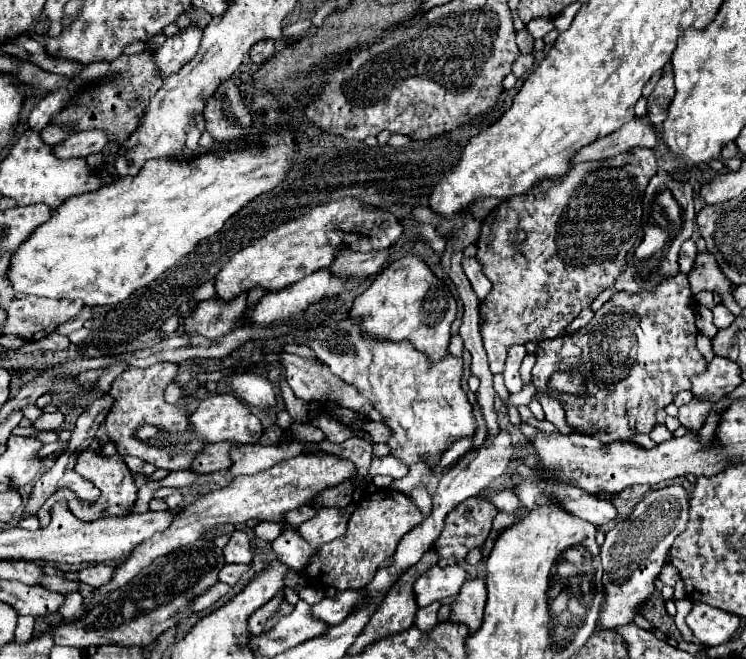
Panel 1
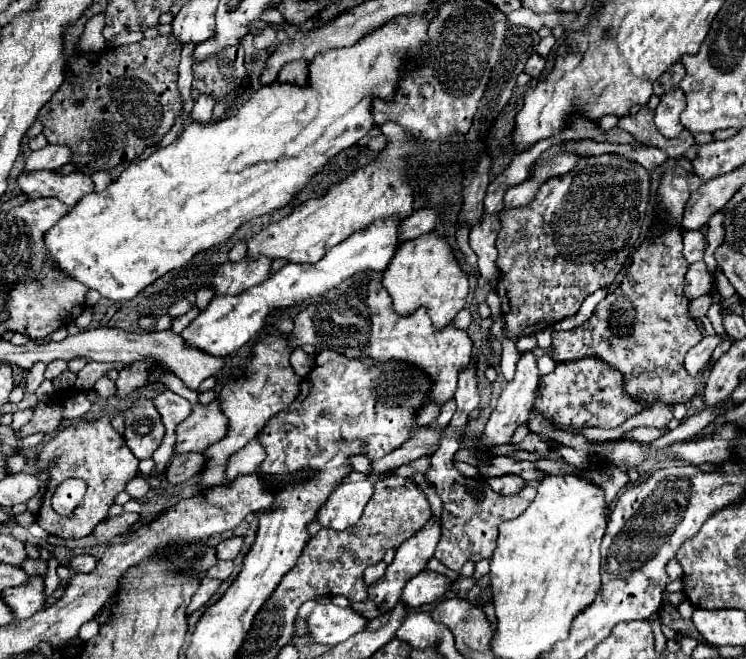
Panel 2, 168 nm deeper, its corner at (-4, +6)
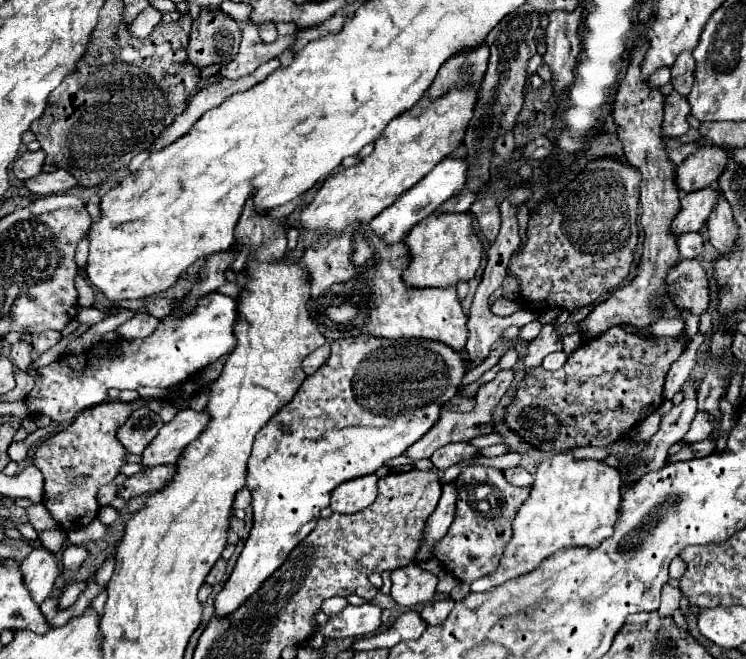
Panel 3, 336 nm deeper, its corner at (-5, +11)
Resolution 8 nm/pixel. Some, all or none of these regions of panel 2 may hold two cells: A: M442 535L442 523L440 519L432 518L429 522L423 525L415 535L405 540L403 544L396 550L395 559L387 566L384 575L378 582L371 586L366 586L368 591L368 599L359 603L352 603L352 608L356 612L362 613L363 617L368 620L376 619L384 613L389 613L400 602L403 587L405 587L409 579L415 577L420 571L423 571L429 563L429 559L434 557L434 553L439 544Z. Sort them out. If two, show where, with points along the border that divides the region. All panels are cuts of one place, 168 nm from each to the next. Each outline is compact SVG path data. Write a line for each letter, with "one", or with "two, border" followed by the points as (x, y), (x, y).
A: one

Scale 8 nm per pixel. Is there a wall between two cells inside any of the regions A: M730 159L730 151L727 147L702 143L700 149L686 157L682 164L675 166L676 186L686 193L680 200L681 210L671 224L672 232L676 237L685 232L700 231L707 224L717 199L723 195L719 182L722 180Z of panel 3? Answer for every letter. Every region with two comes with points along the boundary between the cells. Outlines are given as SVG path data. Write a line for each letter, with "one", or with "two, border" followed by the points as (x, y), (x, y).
A: two, border (718, 184), (708, 185), (686, 193)

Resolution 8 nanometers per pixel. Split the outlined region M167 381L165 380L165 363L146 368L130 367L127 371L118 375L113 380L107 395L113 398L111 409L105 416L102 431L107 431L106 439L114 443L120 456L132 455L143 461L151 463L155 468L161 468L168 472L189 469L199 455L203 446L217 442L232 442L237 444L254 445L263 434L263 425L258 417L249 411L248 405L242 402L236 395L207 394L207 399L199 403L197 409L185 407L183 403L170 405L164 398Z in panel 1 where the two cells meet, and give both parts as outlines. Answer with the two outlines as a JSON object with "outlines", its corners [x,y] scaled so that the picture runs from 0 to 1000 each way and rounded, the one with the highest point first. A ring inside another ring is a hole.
{"outlines":[[[[209,551],[209,554],[196,558],[174,557],[170,563],[158,569],[151,577],[149,589],[143,599],[151,604],[149,621],[141,631],[137,643],[137,654],[143,654],[142,666],[153,672],[161,692],[177,690],[192,700],[202,703],[208,710],[216,710],[225,716],[243,715],[253,712],[267,690],[272,677],[279,677],[264,663],[263,654],[259,653],[255,639],[257,625],[253,618],[245,612],[228,615],[220,604],[224,578],[221,577],[221,551]]],[[[277,598],[277,605],[267,612],[264,621],[256,621],[255,634],[257,649],[263,654],[264,663],[277,674],[291,671],[311,671],[318,674],[340,675],[353,659],[353,645],[346,633],[334,624],[332,615],[324,610],[316,599]]]]}

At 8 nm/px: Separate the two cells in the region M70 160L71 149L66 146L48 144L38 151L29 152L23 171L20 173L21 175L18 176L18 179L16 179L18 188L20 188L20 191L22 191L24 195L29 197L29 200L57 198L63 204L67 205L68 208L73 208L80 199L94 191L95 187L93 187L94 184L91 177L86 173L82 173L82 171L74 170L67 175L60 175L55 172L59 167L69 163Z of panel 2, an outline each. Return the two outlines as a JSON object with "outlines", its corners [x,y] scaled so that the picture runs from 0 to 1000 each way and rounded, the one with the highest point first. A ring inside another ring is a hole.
{"outlines":[[[[64,219],[51,229],[38,232],[31,263],[48,259],[74,259],[95,243],[95,226],[88,222]]],[[[63,258],[27,264],[21,278],[39,303],[76,300],[91,316],[98,316],[107,302],[127,288],[122,269],[110,259],[99,258],[90,266]]]]}

